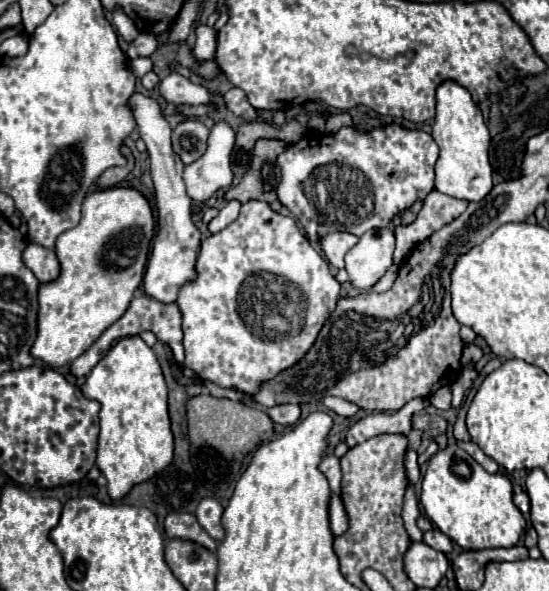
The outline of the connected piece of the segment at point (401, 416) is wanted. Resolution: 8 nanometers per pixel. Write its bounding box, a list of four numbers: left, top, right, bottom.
[346,399,428,447]

